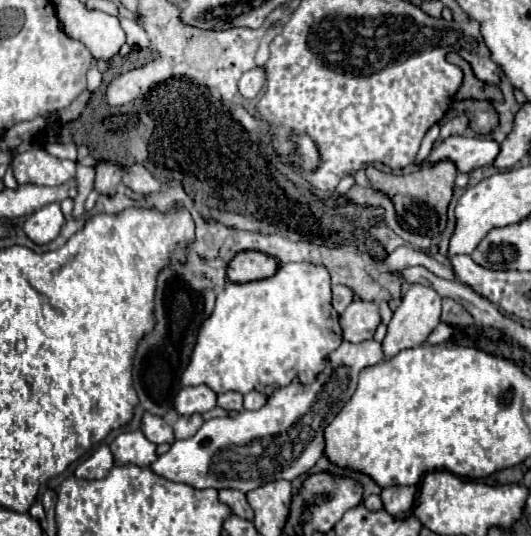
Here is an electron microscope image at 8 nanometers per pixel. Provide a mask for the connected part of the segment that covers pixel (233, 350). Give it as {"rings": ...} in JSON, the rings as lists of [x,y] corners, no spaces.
{"rings":[[[286,263],[268,279],[228,283],[218,293],[214,311],[198,329],[188,369],[184,369],[184,377],[180,379],[182,385],[208,385],[214,393],[238,391],[242,395],[256,389],[270,395],[278,387],[288,385],[294,377],[300,377],[304,383],[314,381],[326,365],[326,355],[342,343],[338,313],[332,307],[330,285],[328,271],[312,263]]]}

